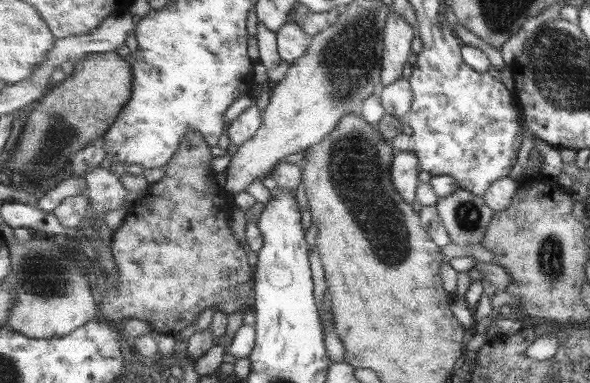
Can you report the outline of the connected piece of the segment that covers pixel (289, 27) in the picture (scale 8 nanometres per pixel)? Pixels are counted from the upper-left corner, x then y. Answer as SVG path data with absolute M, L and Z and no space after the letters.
M291 17L286 25L278 31L277 37L280 56L290 65L294 64L296 59L306 55L313 38L306 36L306 33L302 32L302 28L296 24L296 19L292 20Z

